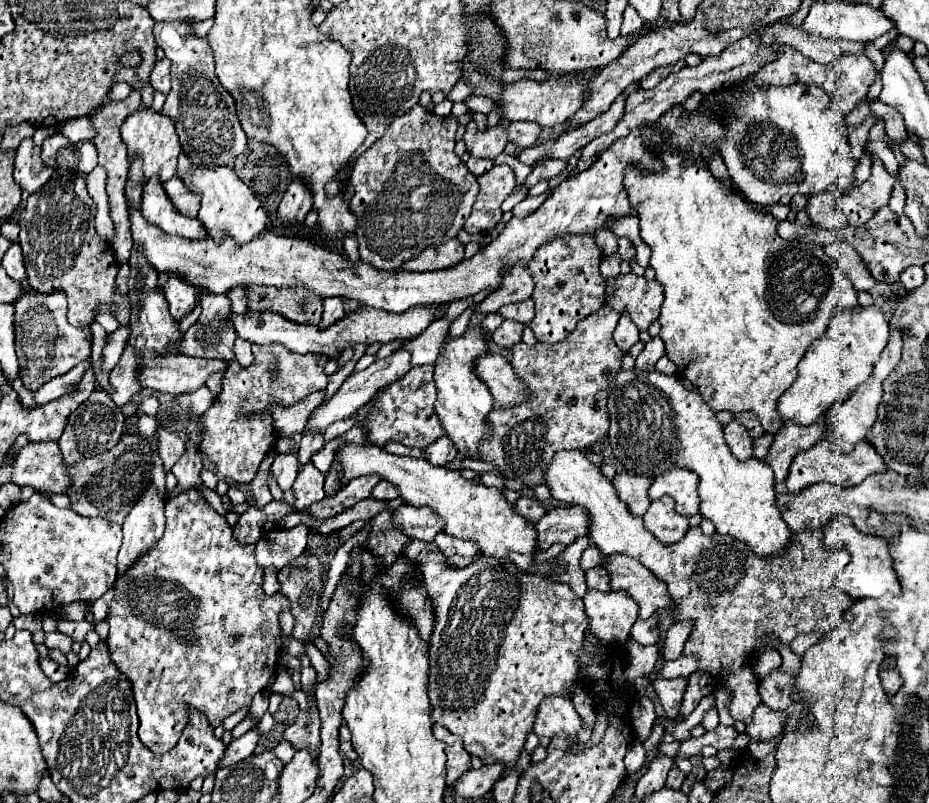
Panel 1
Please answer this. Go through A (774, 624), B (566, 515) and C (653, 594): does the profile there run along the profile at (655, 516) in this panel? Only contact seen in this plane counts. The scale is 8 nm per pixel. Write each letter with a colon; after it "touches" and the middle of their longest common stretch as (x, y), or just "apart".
A: touches (660, 539)
B: apart
C: apart

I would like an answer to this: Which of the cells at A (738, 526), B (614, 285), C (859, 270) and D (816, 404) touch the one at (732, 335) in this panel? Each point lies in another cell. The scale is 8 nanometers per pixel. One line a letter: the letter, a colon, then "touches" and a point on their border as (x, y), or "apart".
A: touches (704, 401)
B: touches (663, 297)
C: touches (839, 268)
D: touches (803, 356)

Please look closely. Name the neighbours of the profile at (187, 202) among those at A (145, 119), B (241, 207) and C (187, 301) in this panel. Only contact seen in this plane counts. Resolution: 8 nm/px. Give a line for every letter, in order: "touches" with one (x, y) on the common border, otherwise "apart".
A: touches (169, 178)
B: touches (198, 194)
C: apart

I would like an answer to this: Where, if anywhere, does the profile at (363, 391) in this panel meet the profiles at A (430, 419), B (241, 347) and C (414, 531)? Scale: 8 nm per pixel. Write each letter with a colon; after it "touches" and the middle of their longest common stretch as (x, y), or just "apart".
A: touches (381, 390)
B: apart
C: apart

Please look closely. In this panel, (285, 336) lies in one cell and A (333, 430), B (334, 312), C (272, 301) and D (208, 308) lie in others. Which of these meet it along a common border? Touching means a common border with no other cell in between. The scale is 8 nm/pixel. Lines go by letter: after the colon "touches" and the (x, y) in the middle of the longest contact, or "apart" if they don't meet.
A: apart
B: touches (331, 325)
C: touches (282, 316)
D: touches (232, 324)

